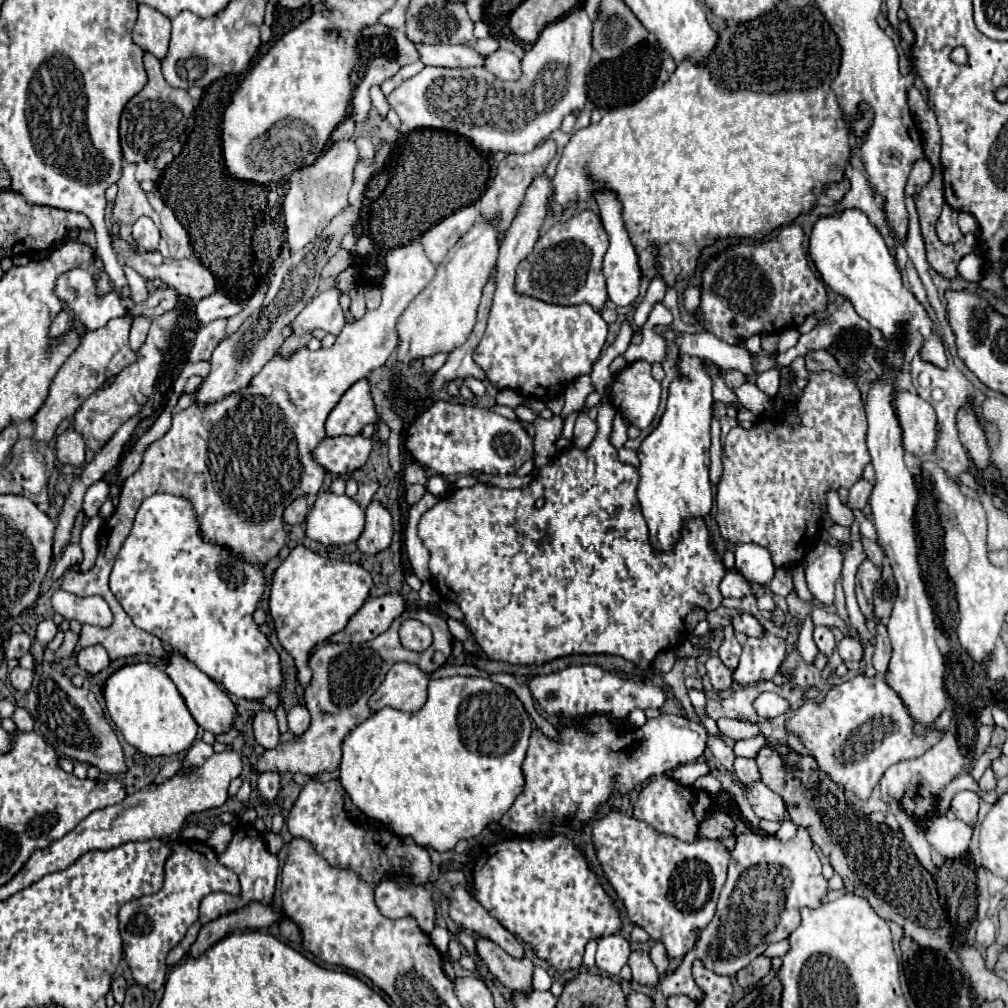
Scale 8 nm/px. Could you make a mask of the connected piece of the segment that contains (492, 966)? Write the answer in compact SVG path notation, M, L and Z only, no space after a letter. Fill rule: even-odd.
M476 938L476 946L480 960L488 966L490 974L508 992L522 992L522 994L532 992L532 968L534 968L532 962L514 960L498 944L486 938Z

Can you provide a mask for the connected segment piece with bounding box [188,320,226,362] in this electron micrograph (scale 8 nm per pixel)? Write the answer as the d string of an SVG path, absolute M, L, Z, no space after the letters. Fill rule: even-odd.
M212 320L204 328L200 328L196 338L194 338L194 346L192 346L190 354L188 354L188 362L210 360L212 350L224 338L224 330L226 330L226 320Z

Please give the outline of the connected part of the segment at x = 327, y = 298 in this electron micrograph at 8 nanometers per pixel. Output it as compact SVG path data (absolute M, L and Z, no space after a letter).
M328 288L322 294L314 296L312 302L292 320L292 334L304 334L304 332L314 332L316 328L338 336L342 332L346 318L338 302L340 292L336 288Z

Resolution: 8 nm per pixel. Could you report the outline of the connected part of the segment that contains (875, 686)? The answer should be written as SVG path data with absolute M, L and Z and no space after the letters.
M858 674L856 678L834 686L822 702L804 702L794 710L794 716L784 722L786 730L812 754L818 770L860 800L866 800L872 794L872 788L892 764L924 754L944 736L946 730L956 726L950 710L942 712L926 738L914 736L912 724L914 722L898 694L878 674L874 678Z

